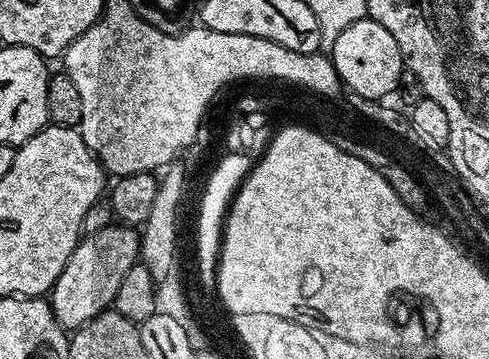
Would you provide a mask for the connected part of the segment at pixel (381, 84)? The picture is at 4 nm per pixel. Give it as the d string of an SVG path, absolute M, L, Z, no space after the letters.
M368 16L359 22L352 23L351 26L339 34L333 45L329 48L329 57L336 68L337 76L342 80L342 85L356 96L367 97L369 100L381 100L385 95L391 93L397 86L401 76L404 77L405 67L402 52L396 45L395 38L389 30L384 29L379 23Z

